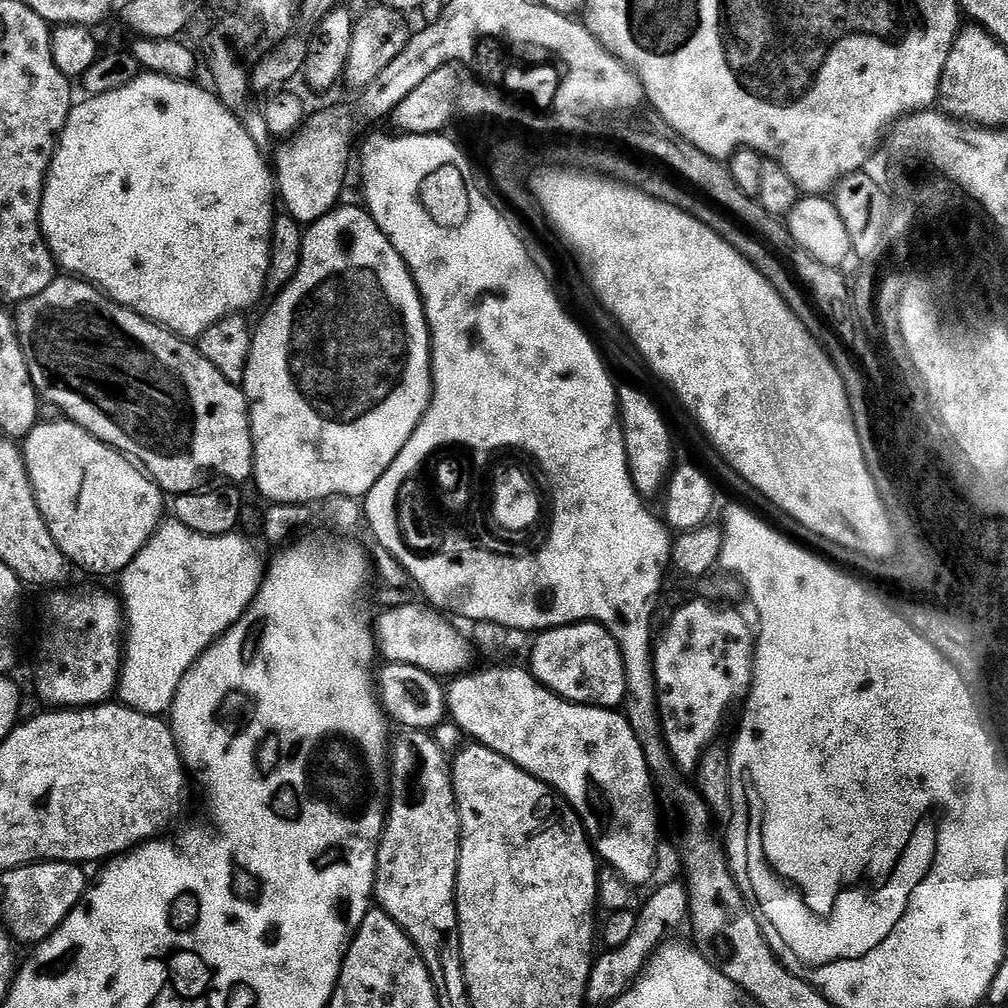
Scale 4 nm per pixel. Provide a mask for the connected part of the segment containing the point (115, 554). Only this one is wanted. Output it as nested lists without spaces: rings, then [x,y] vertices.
[[[67,418],[56,419],[60,420],[52,420],[49,424],[44,424],[45,422],[37,423],[36,429],[28,436],[25,436],[22,441],[26,470],[30,474],[30,482],[36,495],[38,508],[42,510],[42,518],[46,518],[46,526],[58,546],[58,550],[62,550],[62,554],[68,559],[69,564],[77,569],[85,568],[86,571],[93,572],[96,576],[113,575],[112,577],[115,577],[117,574],[124,572],[126,566],[130,566],[130,562],[134,562],[134,558],[142,550],[142,546],[146,546],[146,542],[150,542],[150,538],[160,528],[166,516],[166,513],[164,513],[165,493],[161,492],[159,484],[147,472],[137,467],[123,452],[118,452],[115,448],[110,447],[109,444],[104,444],[98,437],[91,436],[85,428],[73,424]]]

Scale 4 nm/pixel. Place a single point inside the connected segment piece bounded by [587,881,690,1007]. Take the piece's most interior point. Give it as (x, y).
(612, 974)

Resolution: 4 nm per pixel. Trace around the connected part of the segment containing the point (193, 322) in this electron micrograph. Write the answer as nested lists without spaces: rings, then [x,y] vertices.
[[[144,72],[134,82],[130,82],[130,86],[114,90],[114,94],[102,94],[81,101],[68,115],[64,133],[60,135],[60,143],[56,146],[48,171],[48,180],[44,184],[44,197],[40,207],[40,229],[57,265],[63,271],[64,268],[68,271],[65,273],[88,281],[114,302],[154,321],[175,336],[199,338],[206,330],[210,330],[210,326],[214,326],[214,322],[227,316],[247,313],[247,308],[254,307],[264,288],[269,287],[270,242],[274,219],[274,172],[269,161],[268,164],[264,161],[264,156],[256,145],[259,144],[257,137],[248,131],[240,117],[215,91],[207,92],[192,80],[166,78],[157,72]]]

